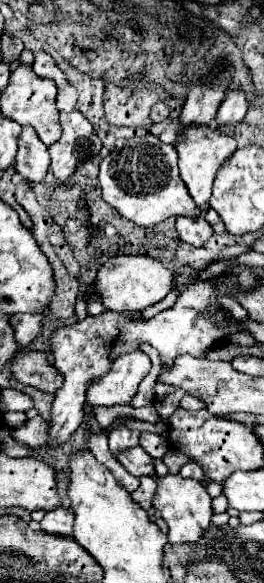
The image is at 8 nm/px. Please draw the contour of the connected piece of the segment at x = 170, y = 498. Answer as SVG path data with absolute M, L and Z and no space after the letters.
M170 472L162 478L152 474L152 478L156 478L158 482L158 488L154 494L154 508L158 510L158 514L166 520L170 528L168 532L170 544L196 542L208 530L210 518L212 518L212 508L210 508L212 498L204 490L204 486L194 478L182 478L180 474L170 474Z

